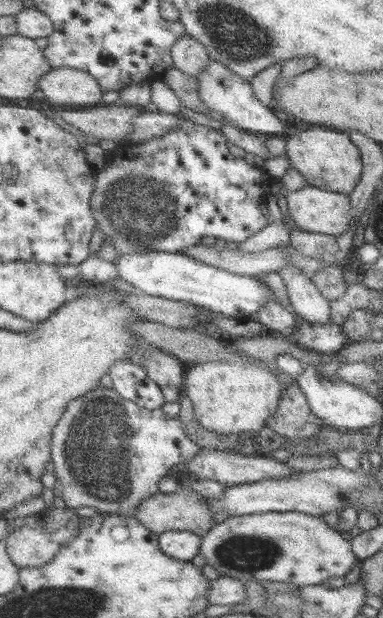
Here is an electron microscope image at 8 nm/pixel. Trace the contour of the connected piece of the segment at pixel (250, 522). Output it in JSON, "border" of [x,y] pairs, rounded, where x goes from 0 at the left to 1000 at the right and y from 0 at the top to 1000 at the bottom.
{"border":[[[778,827],[601,835],[535,866],[522,900],[585,934],[637,940],[736,940],[783,950],[830,947],[854,934],[898,934],[924,909],[935,908],[919,900],[916,874],[901,875],[888,866],[890,861],[867,856],[841,837]]]}

